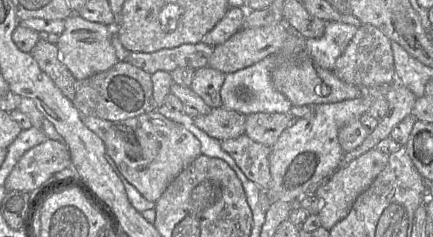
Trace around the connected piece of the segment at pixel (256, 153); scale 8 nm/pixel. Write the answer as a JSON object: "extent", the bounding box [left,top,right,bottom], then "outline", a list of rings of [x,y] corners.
{"extent":[221,134,271,189],"outline":[[[245,134],[236,139],[228,139],[221,142],[221,147],[234,159],[238,167],[249,180],[255,182],[262,189],[269,189],[271,184],[271,174],[269,168],[271,147],[253,141]]]}

